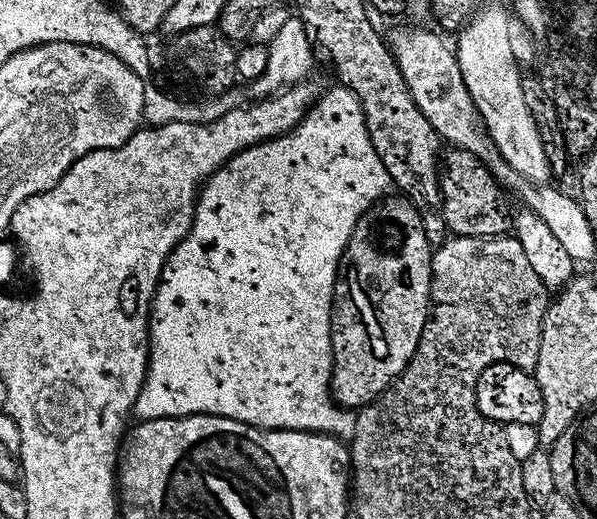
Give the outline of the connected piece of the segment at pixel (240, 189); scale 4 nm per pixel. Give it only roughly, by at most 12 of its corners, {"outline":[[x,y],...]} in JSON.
{"outline":[[356,93],[202,184],[139,420],[349,441],[342,250],[392,180]]}

